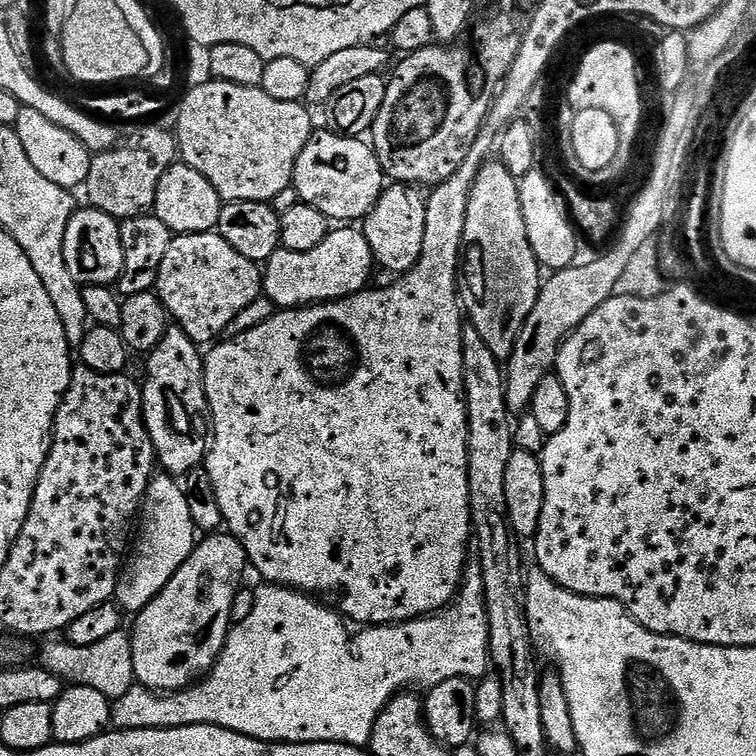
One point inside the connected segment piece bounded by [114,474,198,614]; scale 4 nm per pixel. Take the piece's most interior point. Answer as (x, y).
(167, 537)

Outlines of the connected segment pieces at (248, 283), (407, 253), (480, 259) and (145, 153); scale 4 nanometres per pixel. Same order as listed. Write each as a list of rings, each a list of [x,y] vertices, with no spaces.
[[[219,231],[199,232],[198,234],[179,234],[173,235],[170,247],[166,249],[166,259],[162,262],[162,270],[158,270],[158,282],[154,289],[160,301],[164,303],[164,309],[168,312],[169,317],[174,321],[175,327],[181,328],[190,339],[201,346],[211,346],[224,336],[226,326],[230,326],[230,322],[234,322],[234,318],[238,318],[241,310],[246,310],[246,306],[250,306],[250,302],[254,302],[262,294],[262,268],[257,261],[250,258],[242,258],[242,254],[238,254],[238,250],[234,250],[234,246],[230,246],[230,242],[226,242],[226,238],[222,238]]]
[[[393,183],[385,187],[384,193],[362,221],[366,242],[370,242],[372,259],[392,274],[403,274],[411,270],[422,254],[422,242],[426,238],[426,196],[419,187]]]
[[[502,163],[484,164],[472,184],[470,202],[466,210],[462,249],[462,308],[466,313],[467,323],[474,330],[478,330],[478,334],[482,334],[482,342],[490,346],[490,354],[494,354],[498,361],[508,361],[526,318],[530,318],[530,310],[534,310],[534,302],[538,302],[542,283],[540,272],[542,273],[542,265],[536,260],[534,250],[530,246],[530,238],[526,238],[526,218],[522,218],[517,177],[512,176]]]
[[[148,126],[137,127],[140,128],[137,132],[132,132],[129,136],[125,135],[116,147],[95,153],[90,162],[90,174],[86,185],[87,203],[93,208],[110,214],[118,221],[129,220],[152,212],[154,198],[158,194],[158,182],[162,182],[162,174],[166,174],[166,170],[170,170],[170,166],[178,160],[176,137],[169,129],[167,132],[164,128],[144,127]]]

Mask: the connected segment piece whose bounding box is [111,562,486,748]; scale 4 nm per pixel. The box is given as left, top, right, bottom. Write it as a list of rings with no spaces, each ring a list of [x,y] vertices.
[[[472,562],[465,567],[460,591],[441,612],[401,624],[377,624],[359,630],[349,627],[335,607],[321,602],[315,595],[284,588],[281,584],[264,582],[259,586],[261,588],[255,589],[254,610],[250,610],[250,618],[229,627],[224,649],[207,676],[189,688],[167,694],[154,692],[142,684],[133,684],[122,698],[112,701],[111,727],[125,732],[209,724],[234,730],[255,740],[281,744],[330,742],[364,748],[370,742],[378,714],[382,714],[392,697],[415,689],[412,688],[415,684],[421,690],[427,690],[438,682],[446,682],[446,678],[463,675],[476,682],[482,675],[481,669],[464,669],[464,656],[456,649],[466,647],[468,640],[476,640],[479,636],[481,639],[486,632],[484,586],[479,563]]]

